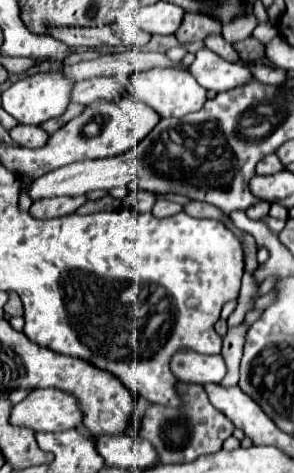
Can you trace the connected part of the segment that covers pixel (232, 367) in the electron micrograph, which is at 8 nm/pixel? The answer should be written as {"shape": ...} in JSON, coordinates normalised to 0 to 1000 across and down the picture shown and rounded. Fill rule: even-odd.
{"shape":[[[813,685],[806,693],[779,693],[772,710],[759,715],[759,740],[752,753],[772,757],[772,795],[752,803],[759,816],[799,816],[813,808],[813,761],[827,740],[827,706],[840,702],[833,685]]]}

